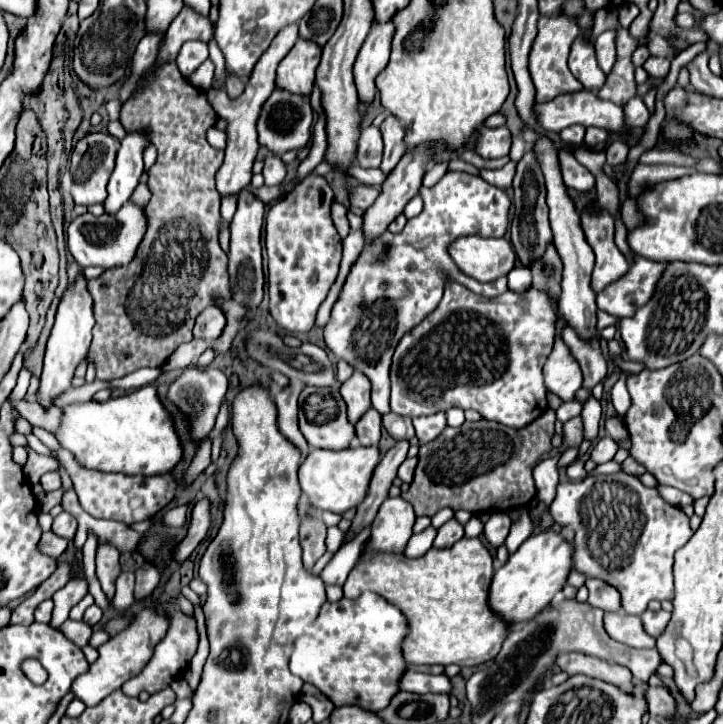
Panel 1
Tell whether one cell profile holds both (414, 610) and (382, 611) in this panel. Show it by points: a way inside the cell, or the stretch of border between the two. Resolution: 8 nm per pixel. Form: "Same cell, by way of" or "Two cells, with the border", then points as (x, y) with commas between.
Two cells, with the border (360, 596), (366, 591), (371, 591), (375, 594), (380, 594), (384, 599), (397, 606), (405, 614), (409, 623), (409, 635), (405, 638)

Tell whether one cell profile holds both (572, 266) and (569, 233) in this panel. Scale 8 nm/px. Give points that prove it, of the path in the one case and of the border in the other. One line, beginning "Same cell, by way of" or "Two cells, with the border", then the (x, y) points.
Same cell, by way of (571, 251)

